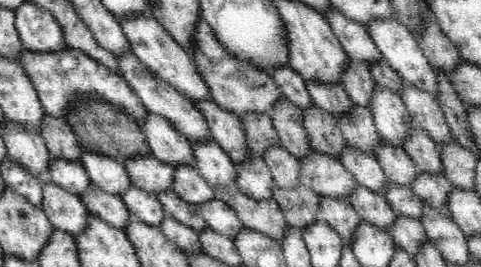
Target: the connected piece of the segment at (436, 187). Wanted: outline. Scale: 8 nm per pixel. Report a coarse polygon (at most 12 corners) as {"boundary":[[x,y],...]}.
{"boundary":[[419,172],[410,188],[428,206],[452,218],[455,186],[440,173]]}

